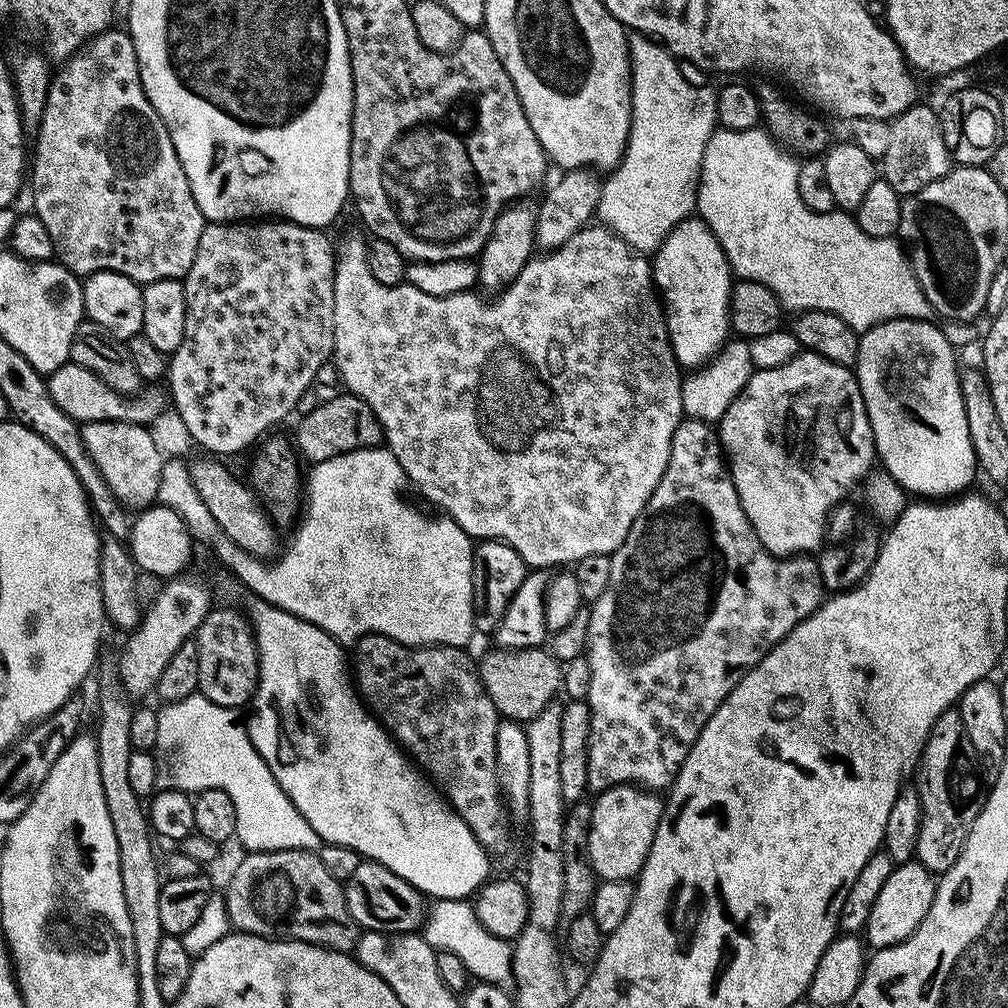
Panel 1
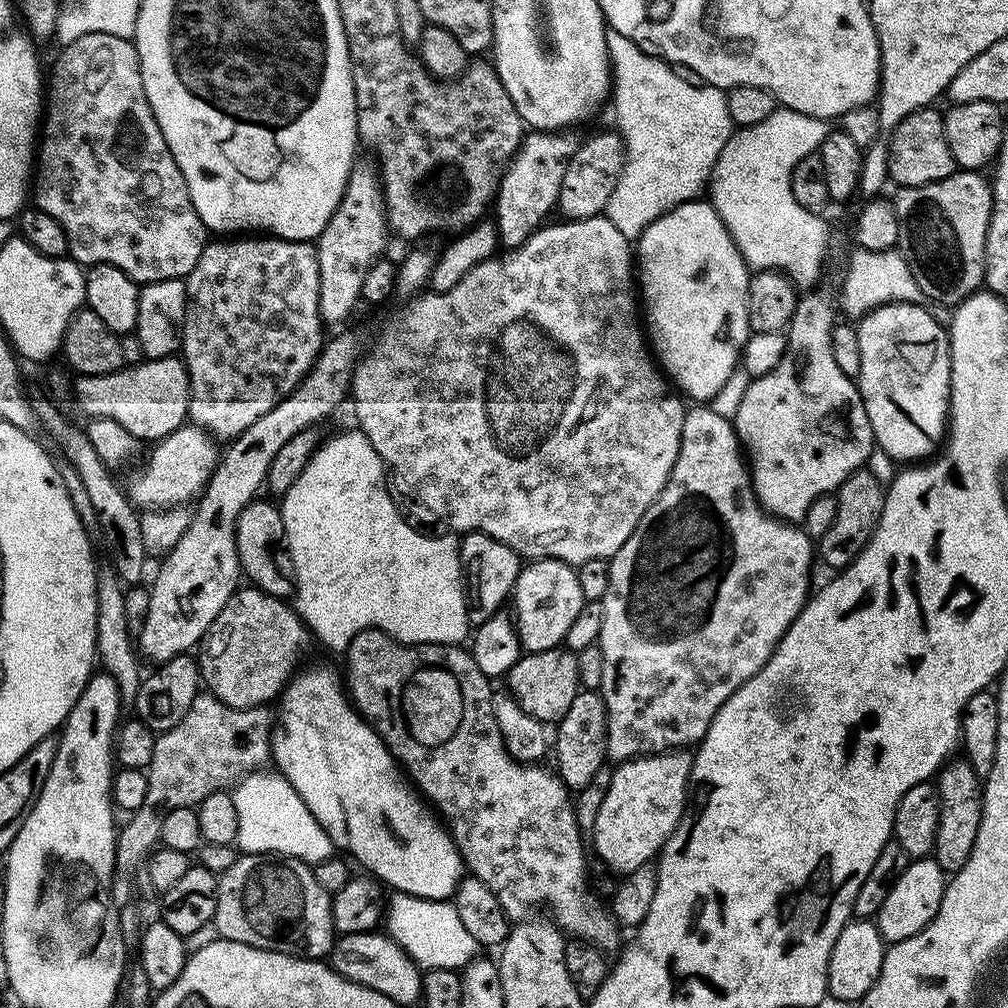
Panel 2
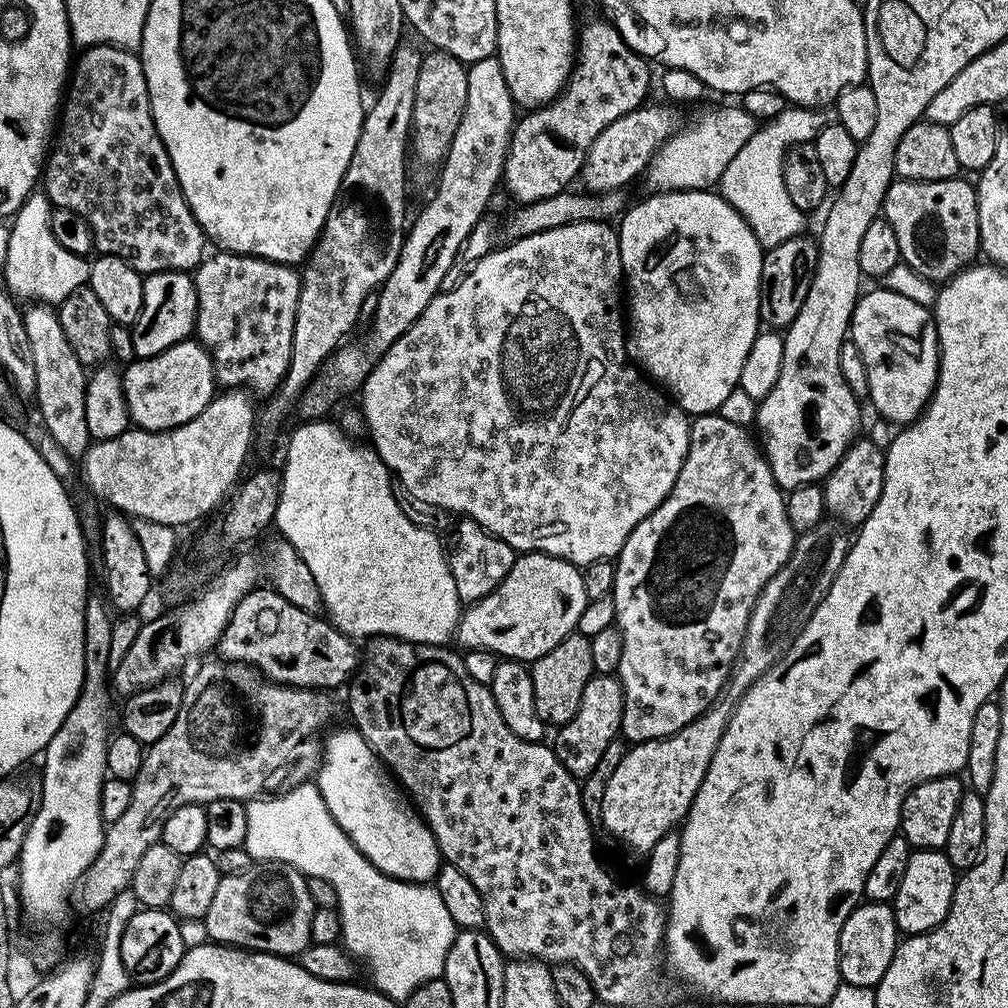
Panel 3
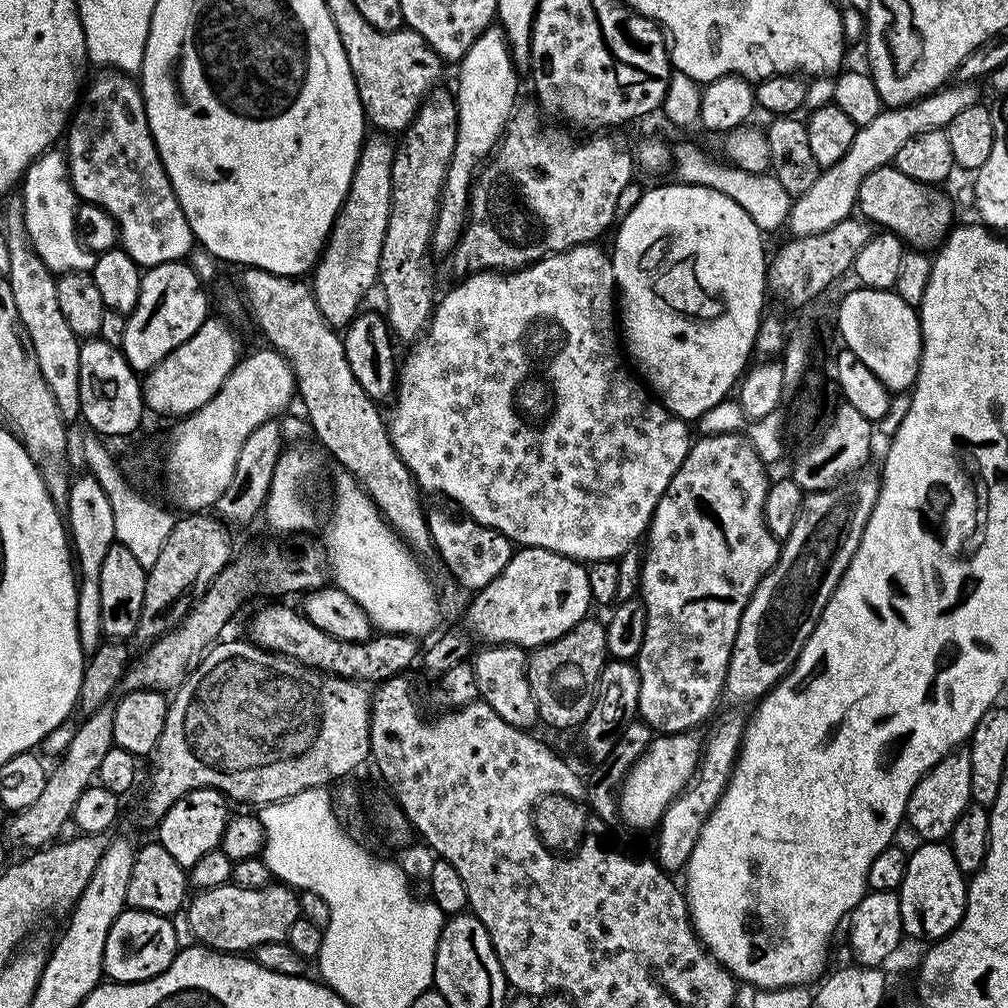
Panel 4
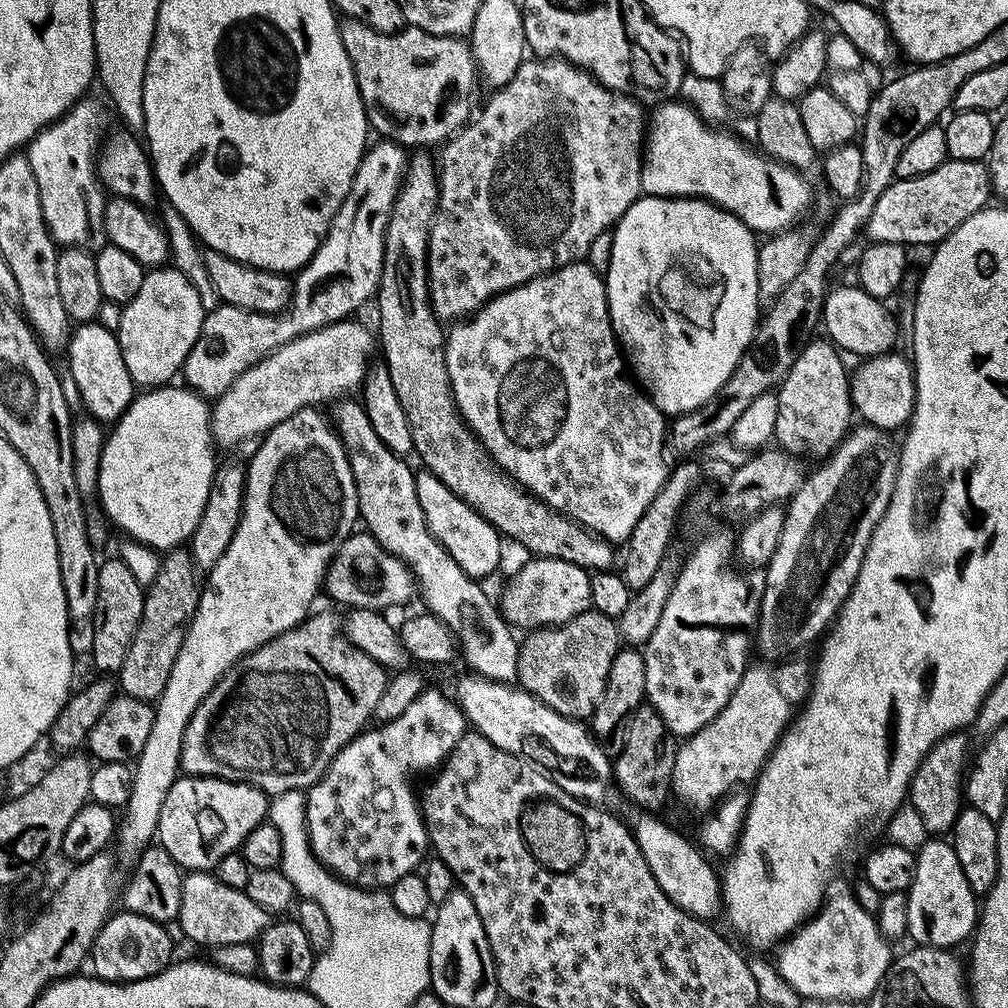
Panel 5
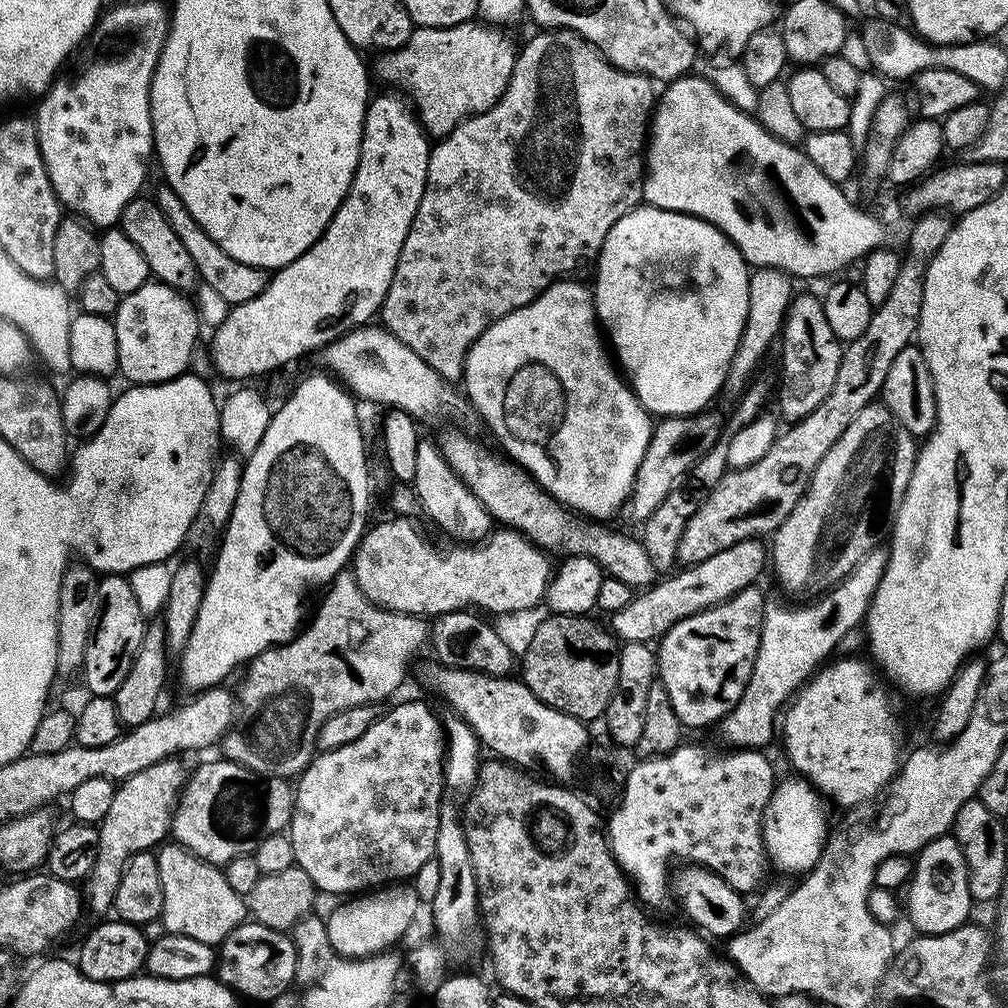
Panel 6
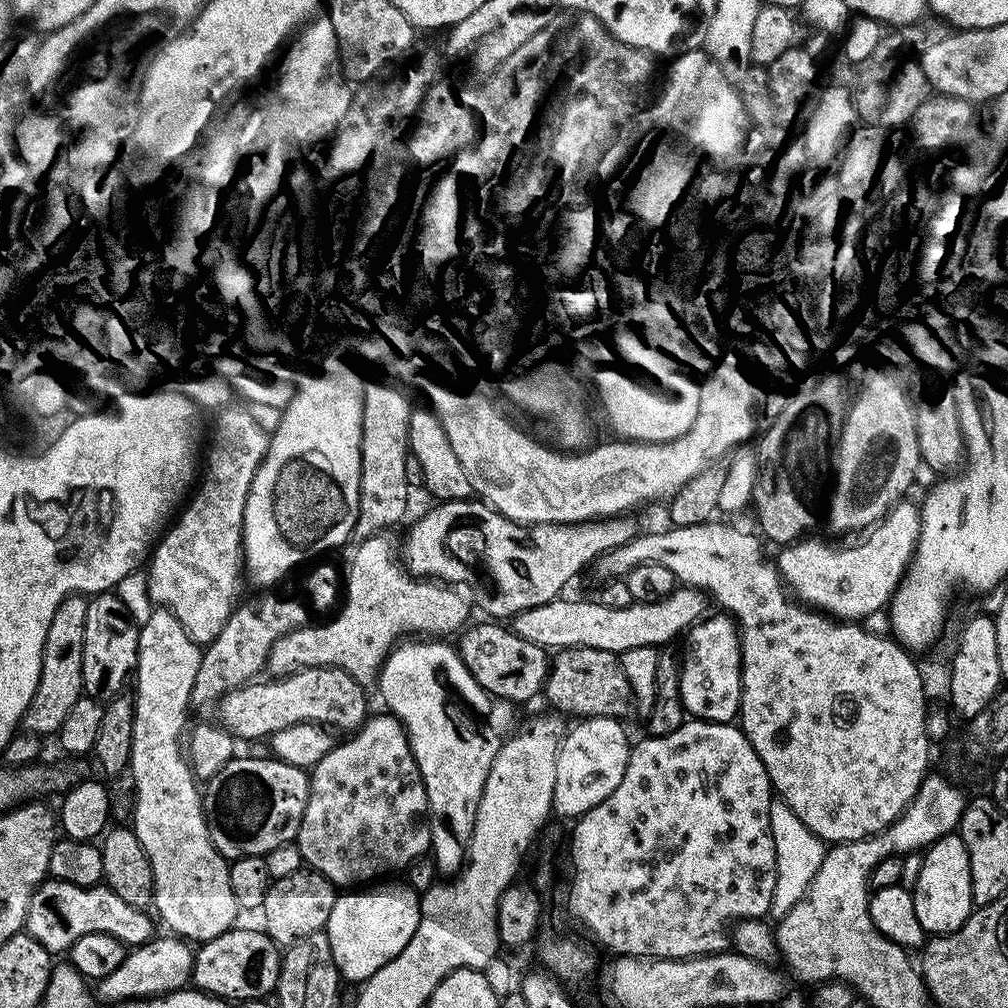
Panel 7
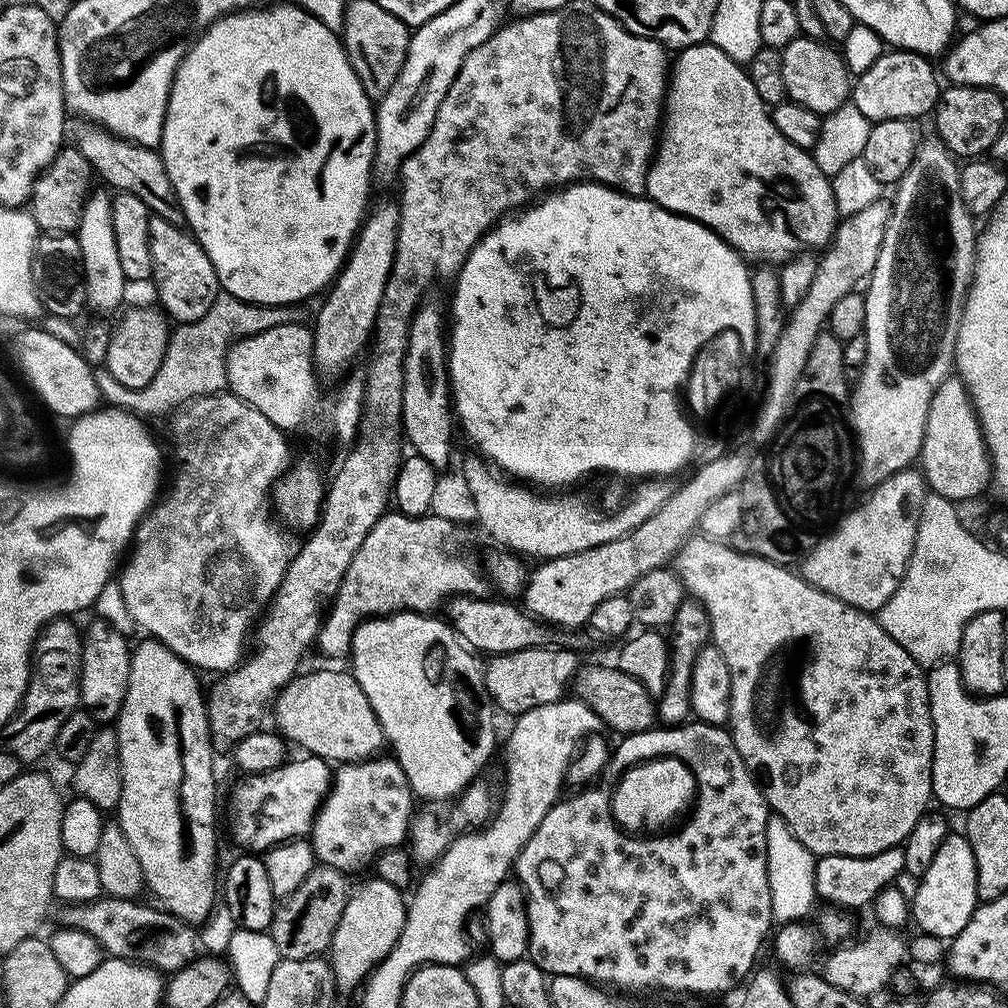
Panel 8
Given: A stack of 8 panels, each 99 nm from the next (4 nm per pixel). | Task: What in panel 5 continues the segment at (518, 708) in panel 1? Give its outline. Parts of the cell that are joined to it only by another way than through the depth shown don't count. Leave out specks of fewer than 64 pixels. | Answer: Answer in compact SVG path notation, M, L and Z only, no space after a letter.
M587 610L564 624L539 627L529 631L525 636L528 637L520 640L520 653L518 654L516 679L519 687L529 692L534 698L538 698L546 706L550 706L550 710L558 710L558 714L568 716L572 720L587 721L606 690L610 662L614 662L616 653L622 647L617 621L601 612Z

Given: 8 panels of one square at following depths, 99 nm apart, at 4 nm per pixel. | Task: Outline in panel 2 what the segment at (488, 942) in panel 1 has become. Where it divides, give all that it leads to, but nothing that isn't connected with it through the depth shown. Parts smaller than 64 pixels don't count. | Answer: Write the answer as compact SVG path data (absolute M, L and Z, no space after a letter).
M396 894L393 897L392 909L388 912L387 935L399 945L404 955L421 969L455 968L458 970L477 955L478 945L462 927L462 922L458 919L458 910L448 900L423 900L421 896L403 894Z

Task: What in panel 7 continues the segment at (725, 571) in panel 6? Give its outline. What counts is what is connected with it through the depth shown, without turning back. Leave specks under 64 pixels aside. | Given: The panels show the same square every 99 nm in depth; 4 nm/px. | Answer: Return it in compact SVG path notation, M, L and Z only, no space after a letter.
M678 586L658 602L633 602L630 606L622 606L622 610L614 610L595 599L564 599L557 598L518 614L511 621L512 631L526 642L534 642L545 650L593 648L619 654L626 650L638 650L638 646L659 649L660 644L670 643L679 632L680 635L687 633L709 611L707 608L710 605L709 597L699 588L687 586Z

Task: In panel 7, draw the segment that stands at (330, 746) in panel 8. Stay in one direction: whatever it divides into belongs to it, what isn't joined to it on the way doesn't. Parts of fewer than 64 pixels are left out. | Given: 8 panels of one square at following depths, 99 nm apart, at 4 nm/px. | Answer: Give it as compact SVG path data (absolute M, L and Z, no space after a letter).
M302 668L290 676L274 678L270 682L270 684L248 682L239 688L231 688L229 692L219 697L219 727L225 732L232 733L233 737L240 739L241 736L244 740L256 740L259 736L268 738L276 731L300 723L321 724L332 730L341 728L344 734L348 734L359 728L370 712L368 700L364 697L365 687L340 668Z

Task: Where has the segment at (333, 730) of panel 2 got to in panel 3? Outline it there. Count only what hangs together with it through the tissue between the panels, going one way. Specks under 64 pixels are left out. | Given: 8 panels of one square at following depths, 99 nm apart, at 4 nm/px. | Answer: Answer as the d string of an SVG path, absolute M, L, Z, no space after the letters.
M347 727L340 728L337 732L329 731L322 744L320 770L314 777L314 783L326 802L326 810L330 810L334 822L342 826L350 842L354 842L354 846L358 846L361 854L374 866L378 866L378 870L399 880L411 880L413 884L435 881L442 857L434 834L416 811L411 799L402 791L399 783L381 764L376 751L364 741L362 734L357 732L355 727Z

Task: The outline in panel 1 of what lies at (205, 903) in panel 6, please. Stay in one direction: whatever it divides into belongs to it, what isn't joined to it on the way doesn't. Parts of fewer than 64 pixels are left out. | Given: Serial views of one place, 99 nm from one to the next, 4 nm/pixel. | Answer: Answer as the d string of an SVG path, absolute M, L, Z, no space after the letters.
M295 848L277 852L248 852L245 857L233 870L232 877L228 880L228 889L223 889L222 892L228 922L235 931L269 938L285 936L307 944L332 948L335 952L351 953L355 949L362 930L356 925L346 906L343 883L336 880L334 874L326 870L326 866L322 866L315 851Z

